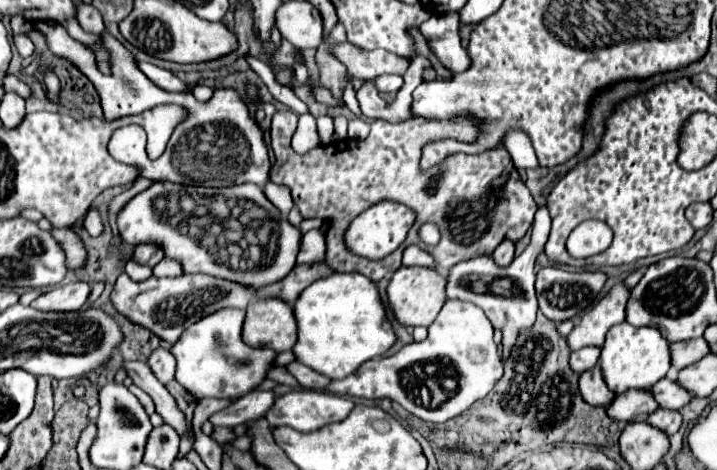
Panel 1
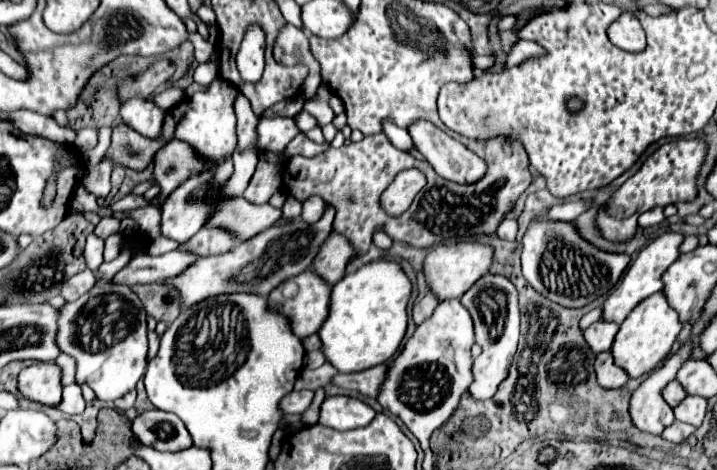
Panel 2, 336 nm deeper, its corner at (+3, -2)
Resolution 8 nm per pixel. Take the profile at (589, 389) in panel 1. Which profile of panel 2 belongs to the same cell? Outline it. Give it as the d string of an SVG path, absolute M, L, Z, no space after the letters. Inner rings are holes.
M604 351L604 353L596 355L594 369L596 369L598 383L600 383L604 389L620 389L620 387L624 387L624 383L628 381L628 375L626 375L620 367L614 365L610 351Z

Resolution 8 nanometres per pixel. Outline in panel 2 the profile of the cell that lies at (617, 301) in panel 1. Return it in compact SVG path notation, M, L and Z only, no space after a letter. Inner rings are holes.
M664 233L664 235L656 237L648 247L644 247L644 249L638 253L636 261L628 267L628 271L626 271L624 277L622 277L622 281L618 283L620 287L604 301L604 305L602 305L602 321L620 325L620 323L628 317L628 313L630 313L640 301L644 301L646 297L658 293L658 291L662 289L660 277L662 277L662 273L678 259L678 255L680 255L680 253L678 253L678 247L680 247L682 239L684 239L684 237L682 237L680 233Z

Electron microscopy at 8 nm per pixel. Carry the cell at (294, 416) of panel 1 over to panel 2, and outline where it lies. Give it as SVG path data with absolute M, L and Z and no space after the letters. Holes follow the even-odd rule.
M336 395L326 397L320 407L320 425L336 429L336 431L348 431L368 425L374 419L376 411L362 403L360 399Z

